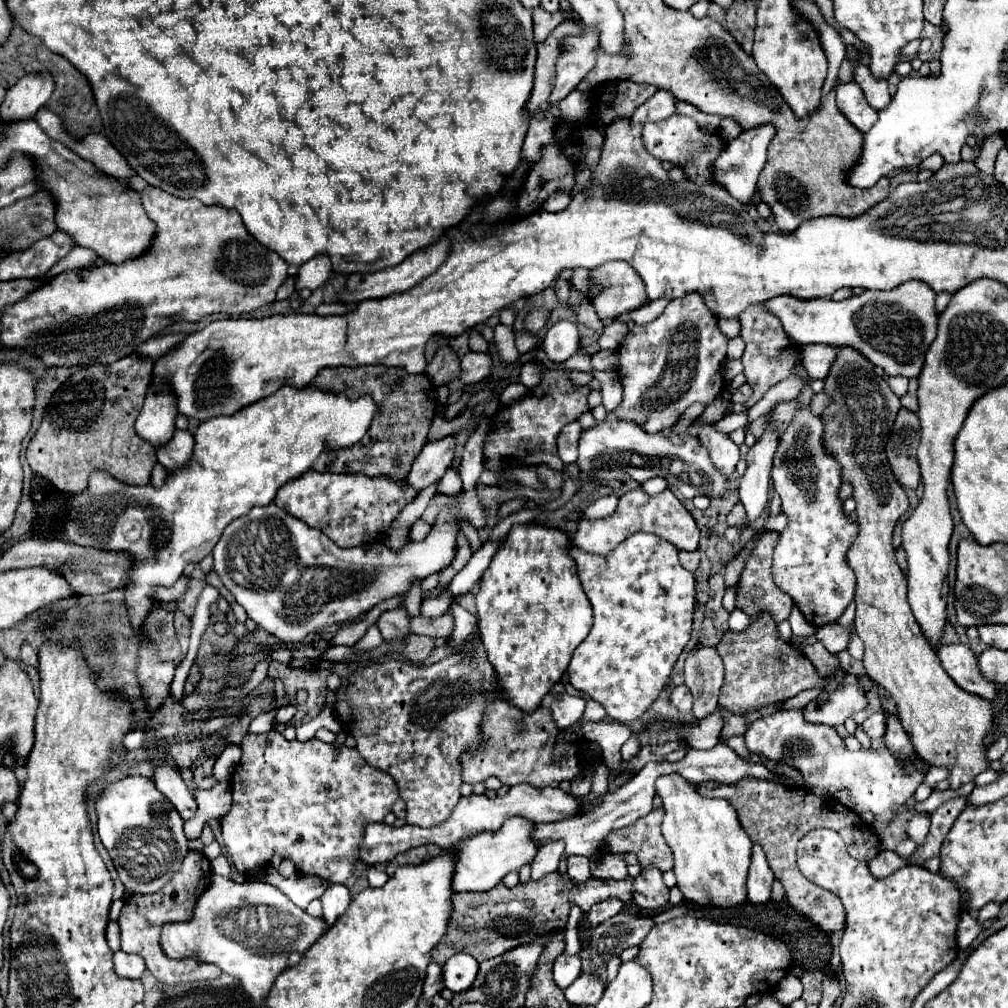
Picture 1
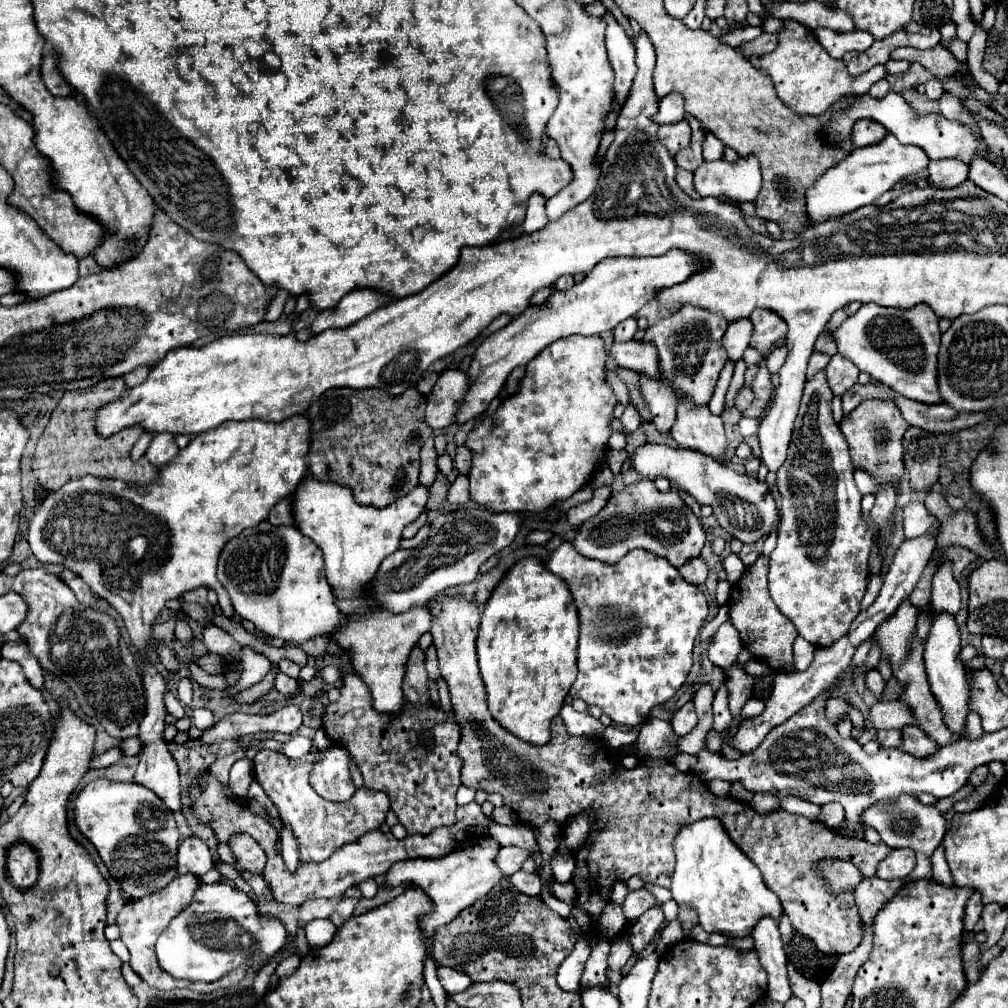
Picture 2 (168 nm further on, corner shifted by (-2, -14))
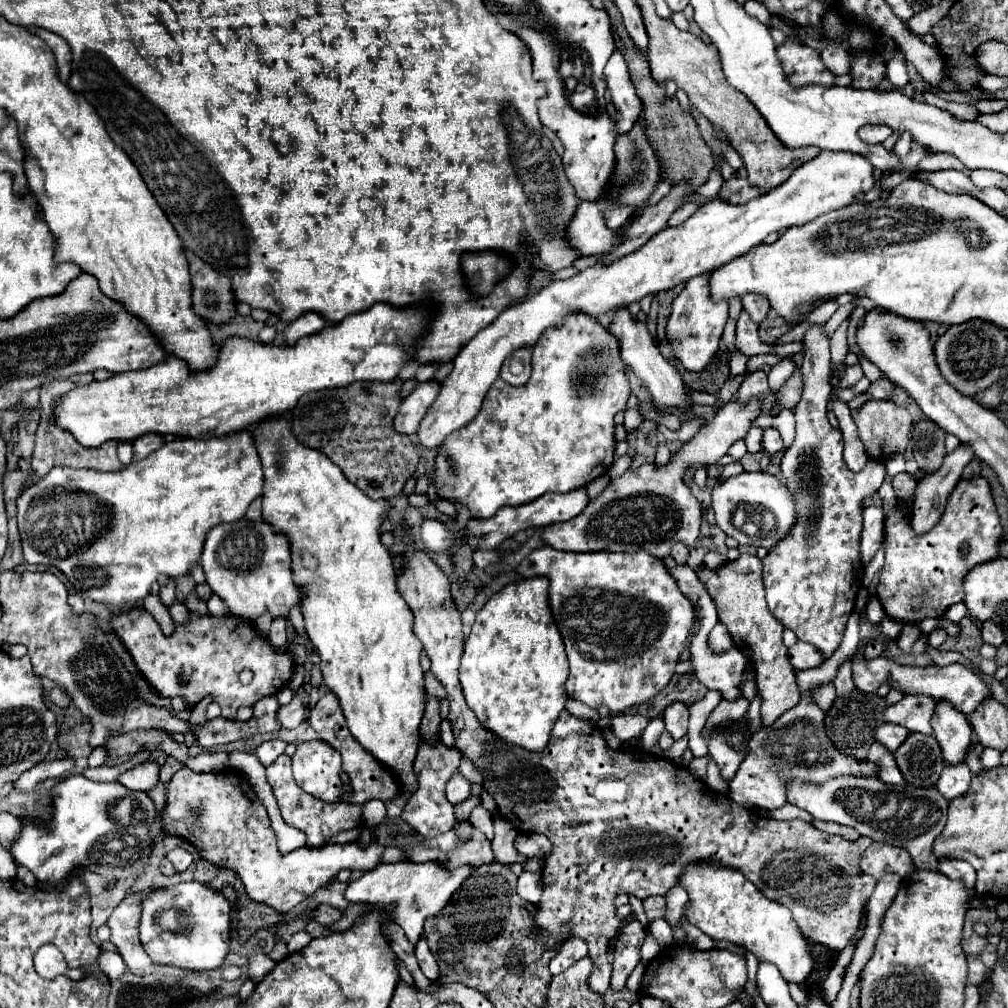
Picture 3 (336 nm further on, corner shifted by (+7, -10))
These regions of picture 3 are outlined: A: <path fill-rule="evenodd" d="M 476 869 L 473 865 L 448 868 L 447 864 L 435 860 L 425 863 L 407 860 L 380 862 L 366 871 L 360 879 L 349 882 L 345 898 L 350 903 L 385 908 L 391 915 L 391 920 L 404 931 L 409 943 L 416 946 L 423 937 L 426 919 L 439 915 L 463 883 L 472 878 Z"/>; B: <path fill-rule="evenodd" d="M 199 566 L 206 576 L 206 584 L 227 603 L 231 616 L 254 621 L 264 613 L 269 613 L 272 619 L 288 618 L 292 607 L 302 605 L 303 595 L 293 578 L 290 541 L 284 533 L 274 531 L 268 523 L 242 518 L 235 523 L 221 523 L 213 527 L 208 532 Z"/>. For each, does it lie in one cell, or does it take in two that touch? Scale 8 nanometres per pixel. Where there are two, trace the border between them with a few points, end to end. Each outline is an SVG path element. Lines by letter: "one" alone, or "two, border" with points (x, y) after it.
A: one
B: one

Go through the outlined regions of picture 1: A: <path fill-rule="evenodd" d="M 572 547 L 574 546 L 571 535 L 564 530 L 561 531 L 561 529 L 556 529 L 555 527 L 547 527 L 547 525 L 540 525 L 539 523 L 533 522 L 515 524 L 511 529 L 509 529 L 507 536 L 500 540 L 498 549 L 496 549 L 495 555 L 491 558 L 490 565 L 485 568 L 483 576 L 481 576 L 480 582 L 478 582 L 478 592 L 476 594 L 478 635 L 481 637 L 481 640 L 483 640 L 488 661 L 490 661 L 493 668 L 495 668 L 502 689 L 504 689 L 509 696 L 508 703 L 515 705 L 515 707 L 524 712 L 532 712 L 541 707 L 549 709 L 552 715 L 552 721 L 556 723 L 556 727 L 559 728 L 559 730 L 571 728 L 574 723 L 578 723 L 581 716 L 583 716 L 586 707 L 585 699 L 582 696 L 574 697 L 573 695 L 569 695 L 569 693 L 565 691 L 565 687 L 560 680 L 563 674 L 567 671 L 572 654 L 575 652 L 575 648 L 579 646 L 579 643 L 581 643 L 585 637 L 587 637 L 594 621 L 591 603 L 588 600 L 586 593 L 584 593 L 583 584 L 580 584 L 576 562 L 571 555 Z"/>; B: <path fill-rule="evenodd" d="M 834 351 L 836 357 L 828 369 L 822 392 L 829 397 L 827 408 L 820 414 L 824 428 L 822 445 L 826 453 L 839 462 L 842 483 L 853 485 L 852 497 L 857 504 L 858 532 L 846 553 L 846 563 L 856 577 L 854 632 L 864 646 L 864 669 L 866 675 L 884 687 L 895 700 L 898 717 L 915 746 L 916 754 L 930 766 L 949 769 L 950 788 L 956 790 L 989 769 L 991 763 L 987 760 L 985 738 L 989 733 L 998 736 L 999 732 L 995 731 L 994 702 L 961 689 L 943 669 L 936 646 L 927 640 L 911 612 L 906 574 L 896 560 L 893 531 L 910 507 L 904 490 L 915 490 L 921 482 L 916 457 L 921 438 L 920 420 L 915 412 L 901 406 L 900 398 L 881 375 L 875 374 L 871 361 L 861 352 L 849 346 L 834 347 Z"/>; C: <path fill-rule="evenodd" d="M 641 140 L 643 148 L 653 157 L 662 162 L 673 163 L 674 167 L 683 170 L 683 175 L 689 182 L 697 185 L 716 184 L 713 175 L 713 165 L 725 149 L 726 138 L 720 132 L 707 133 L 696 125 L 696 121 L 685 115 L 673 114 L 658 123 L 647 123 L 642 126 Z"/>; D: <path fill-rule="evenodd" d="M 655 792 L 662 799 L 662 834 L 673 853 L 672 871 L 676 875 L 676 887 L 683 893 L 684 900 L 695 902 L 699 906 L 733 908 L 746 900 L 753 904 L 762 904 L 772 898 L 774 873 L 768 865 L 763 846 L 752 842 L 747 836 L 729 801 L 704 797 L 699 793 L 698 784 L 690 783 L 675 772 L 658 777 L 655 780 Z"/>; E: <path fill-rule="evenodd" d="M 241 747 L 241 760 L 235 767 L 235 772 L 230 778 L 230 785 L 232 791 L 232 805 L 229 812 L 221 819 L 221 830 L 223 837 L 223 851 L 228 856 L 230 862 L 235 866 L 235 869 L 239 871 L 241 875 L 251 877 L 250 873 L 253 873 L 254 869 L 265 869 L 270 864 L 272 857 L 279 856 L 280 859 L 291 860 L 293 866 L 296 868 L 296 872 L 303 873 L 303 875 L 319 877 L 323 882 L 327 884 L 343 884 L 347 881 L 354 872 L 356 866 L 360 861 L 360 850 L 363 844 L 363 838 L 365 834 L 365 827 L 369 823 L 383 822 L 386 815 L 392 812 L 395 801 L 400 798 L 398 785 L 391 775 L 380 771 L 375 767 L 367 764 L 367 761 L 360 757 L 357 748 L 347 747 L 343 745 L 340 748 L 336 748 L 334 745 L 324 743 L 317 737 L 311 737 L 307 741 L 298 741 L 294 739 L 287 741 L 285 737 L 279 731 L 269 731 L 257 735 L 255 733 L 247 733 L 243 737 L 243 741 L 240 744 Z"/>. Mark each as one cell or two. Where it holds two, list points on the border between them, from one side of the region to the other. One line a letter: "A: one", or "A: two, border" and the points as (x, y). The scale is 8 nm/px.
A: two, border (559, 681), (544, 695), (538, 707)
B: two, border (901, 406), (895, 415), (891, 430), (887, 434), (885, 453), (894, 479), (904, 489)
C: one
D: two, border (752, 842), (750, 862), (745, 880), (746, 899)
E: one

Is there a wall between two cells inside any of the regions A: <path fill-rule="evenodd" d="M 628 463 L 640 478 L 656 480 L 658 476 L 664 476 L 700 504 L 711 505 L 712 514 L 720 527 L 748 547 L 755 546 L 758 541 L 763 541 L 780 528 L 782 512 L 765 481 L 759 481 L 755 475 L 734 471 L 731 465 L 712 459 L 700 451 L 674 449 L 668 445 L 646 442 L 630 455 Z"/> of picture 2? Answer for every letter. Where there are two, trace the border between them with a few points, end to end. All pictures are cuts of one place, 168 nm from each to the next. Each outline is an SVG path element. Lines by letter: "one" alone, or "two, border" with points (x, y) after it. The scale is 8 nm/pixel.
A: one

